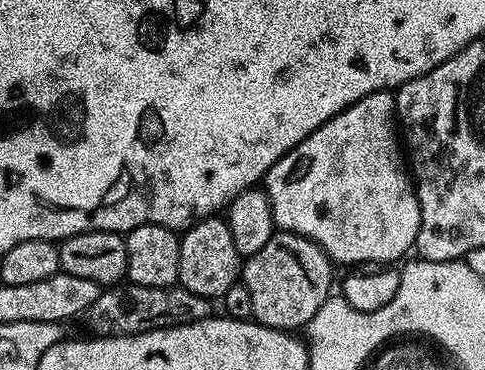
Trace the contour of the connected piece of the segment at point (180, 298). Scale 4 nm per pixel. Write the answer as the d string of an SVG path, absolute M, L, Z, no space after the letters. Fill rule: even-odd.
M116 284L100 289L97 300L87 309L85 321L99 336L133 336L150 330L193 324L212 317L212 303L178 284L165 288L149 288L134 284Z

